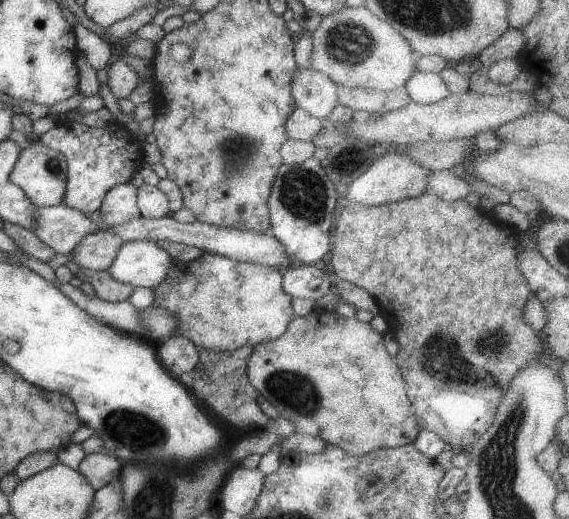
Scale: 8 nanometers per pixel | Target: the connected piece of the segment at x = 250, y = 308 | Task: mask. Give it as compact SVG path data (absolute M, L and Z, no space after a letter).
M203 252L193 260L176 261L174 265L168 264L164 279L151 288L153 295L151 305L170 312L177 321L169 336L185 337L197 349L206 348L223 352L246 344L253 347L257 343L280 337L287 328L288 322L296 316L291 306L292 298L282 289L281 279L282 274L276 268L237 263L218 254Z

